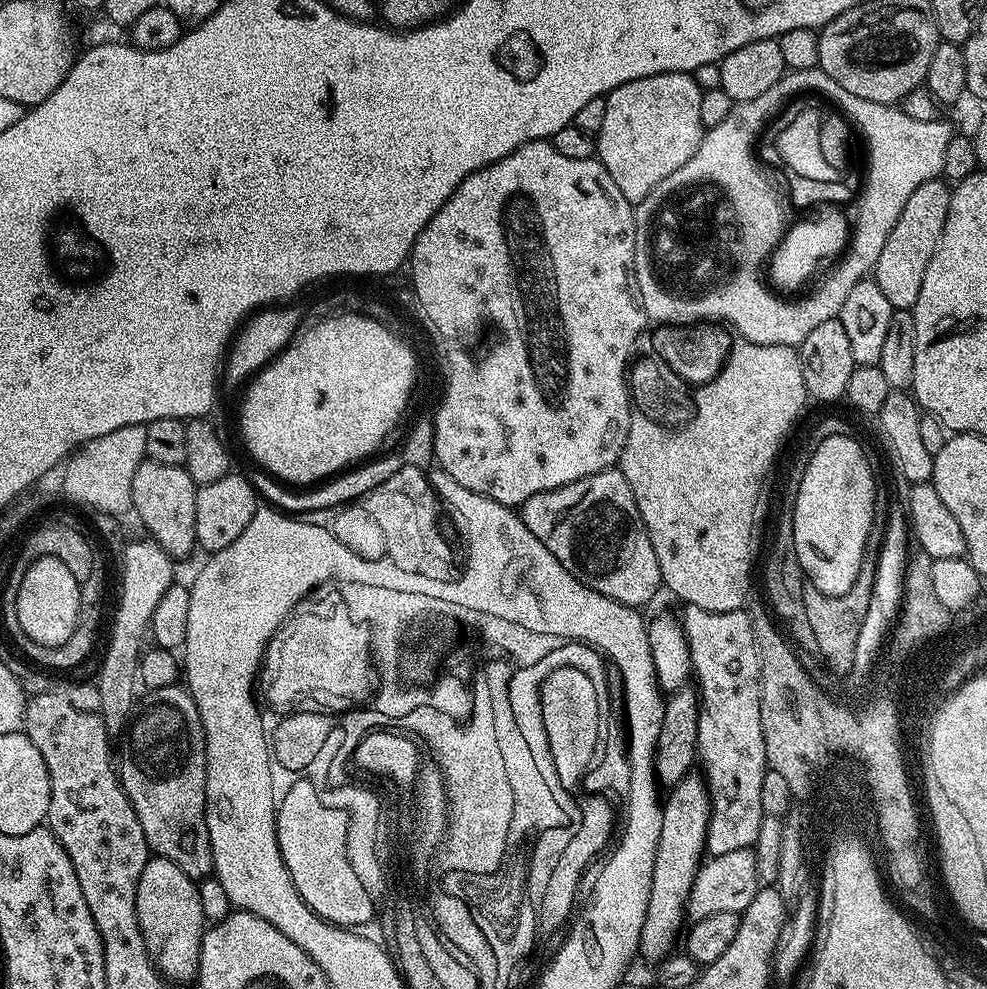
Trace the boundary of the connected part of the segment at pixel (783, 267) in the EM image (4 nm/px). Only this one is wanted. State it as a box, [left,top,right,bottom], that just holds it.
[770,206,850,291]

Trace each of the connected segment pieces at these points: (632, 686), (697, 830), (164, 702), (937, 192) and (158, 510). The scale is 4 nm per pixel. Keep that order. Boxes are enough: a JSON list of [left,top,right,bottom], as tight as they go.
[[427,466,665,784],[639,774,712,962],[118,682,214,882],[874,179,952,310],[130,458,197,558]]

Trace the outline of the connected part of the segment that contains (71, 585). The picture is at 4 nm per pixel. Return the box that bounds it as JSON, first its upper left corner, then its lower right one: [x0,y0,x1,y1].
[18,557,82,646]

